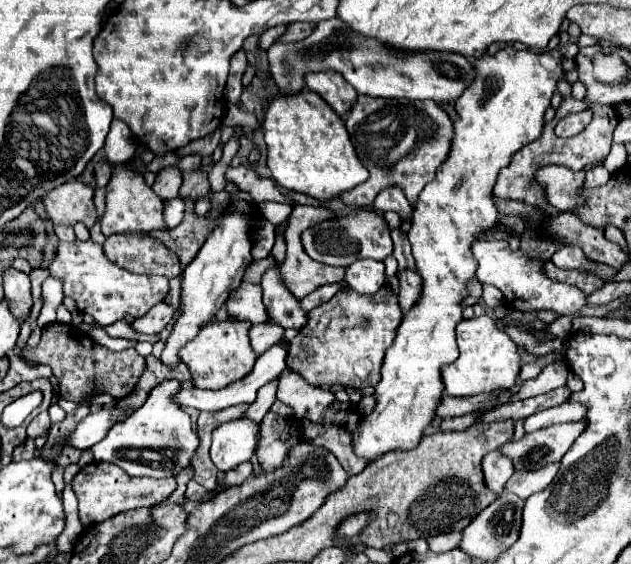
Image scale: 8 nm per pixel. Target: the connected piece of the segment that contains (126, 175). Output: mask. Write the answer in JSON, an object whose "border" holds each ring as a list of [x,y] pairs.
{"border":[[[117,165],[107,185],[107,207],[99,223],[101,223],[101,231],[105,237],[113,233],[127,233],[127,231],[141,231],[141,233],[165,231],[163,199],[159,199],[153,193],[153,189],[145,183],[141,175],[125,169],[125,165]]]}

